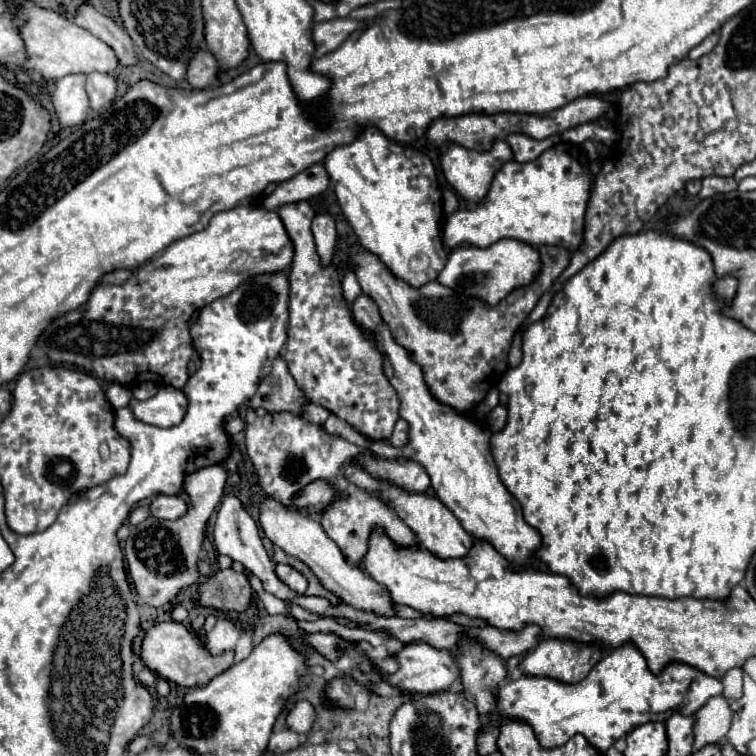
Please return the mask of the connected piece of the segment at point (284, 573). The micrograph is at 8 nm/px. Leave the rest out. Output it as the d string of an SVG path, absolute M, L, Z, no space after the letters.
M276 564L276 574L278 574L278 578L282 580L282 582L286 582L292 590L296 590L296 592L306 592L306 588L308 588L308 580L304 578L304 574L302 572L298 572L296 568L292 568L292 566L288 566L288 564Z

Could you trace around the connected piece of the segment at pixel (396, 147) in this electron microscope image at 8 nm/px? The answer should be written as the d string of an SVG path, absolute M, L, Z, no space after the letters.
M364 128L360 138L356 138L352 144L332 150L324 164L330 174L330 182L334 184L340 208L358 236L358 244L364 244L368 252L376 252L376 256L380 256L380 260L384 260L384 264L388 264L388 268L400 276L400 280L412 284L412 288L420 288L420 284L436 280L448 260L448 250L440 240L444 210L442 190L432 178L436 176L432 160L424 152L386 138L376 128Z

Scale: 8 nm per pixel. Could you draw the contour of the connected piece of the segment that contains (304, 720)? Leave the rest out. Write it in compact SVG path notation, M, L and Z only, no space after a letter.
M306 700L294 702L294 706L288 710L286 726L290 730L294 730L294 732L306 734L306 732L310 732L312 722L314 722L314 708L312 708L312 704L306 702Z

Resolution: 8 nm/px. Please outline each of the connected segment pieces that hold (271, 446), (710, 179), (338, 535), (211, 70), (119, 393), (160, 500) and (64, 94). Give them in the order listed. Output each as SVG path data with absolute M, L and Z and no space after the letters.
M246 408L246 452L256 468L260 488L286 506L292 504L292 496L308 482L316 478L324 478L324 480L336 478L340 466L352 456L360 456L360 452L368 452L368 456L376 456L368 446L362 448L342 438L330 436L320 426L302 420L294 414L282 412L282 414L266 414L264 418L258 418L252 408Z
M706 176L702 180L702 188L698 192L700 198L714 196L718 192L732 192L734 190L734 178L722 178L722 176Z
M338 476L336 478L336 484L334 484L342 498L338 498L336 502L330 504L330 508L320 516L320 524L322 528L326 530L326 534L340 546L340 550L348 556L348 560L358 566L360 558L366 554L366 548L368 548L368 534L370 530L374 530L376 526L382 526L386 530L386 534L400 546L410 546L416 542L414 538L414 532L396 516L396 512L386 506L380 498L376 496L370 496L366 492L360 492L356 486L352 486L344 476Z
M198 48L196 56L192 56L192 60L188 62L188 82L194 88L212 86L218 80L218 72L218 62L206 48Z
M116 380L108 382L108 388L106 388L106 398L108 402L114 406L114 408L124 408L130 404L132 400L132 390Z
M158 494L150 502L150 516L156 518L166 518L166 520L176 520L186 512L186 502L180 496L168 496L168 494Z
M80 74L64 76L56 82L56 92L52 100L54 100L58 120L66 128L82 126L88 118L90 106L88 106L84 82L86 82L86 76L80 76Z

